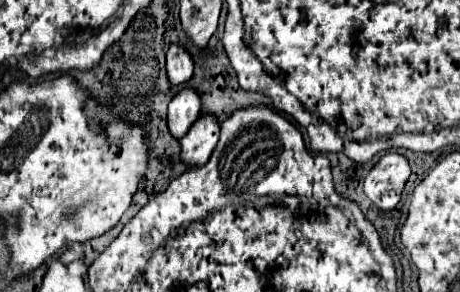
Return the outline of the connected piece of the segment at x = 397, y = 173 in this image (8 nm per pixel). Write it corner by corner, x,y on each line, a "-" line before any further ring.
386,153
368,173
364,181
364,193
376,207
390,211
400,201
408,177
410,167
406,157
402,157
400,153

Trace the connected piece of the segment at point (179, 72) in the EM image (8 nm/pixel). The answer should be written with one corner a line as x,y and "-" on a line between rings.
172,45
166,55
166,71
172,87
184,85
192,77
192,59
180,45

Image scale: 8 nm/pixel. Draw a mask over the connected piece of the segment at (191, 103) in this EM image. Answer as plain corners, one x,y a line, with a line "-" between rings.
182,89
168,105
168,129
174,139
182,139
200,117
200,97
194,89

